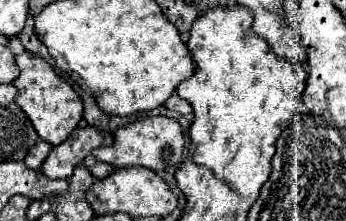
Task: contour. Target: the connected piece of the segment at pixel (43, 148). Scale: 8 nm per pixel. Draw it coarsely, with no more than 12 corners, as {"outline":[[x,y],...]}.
{"outline":[[38,141],[30,147],[24,163],[38,171],[46,159],[50,143]]}

